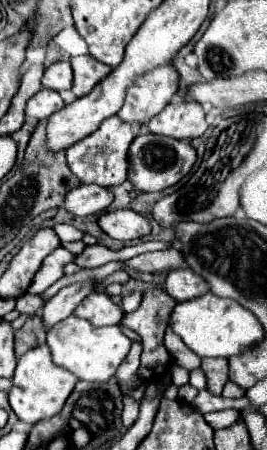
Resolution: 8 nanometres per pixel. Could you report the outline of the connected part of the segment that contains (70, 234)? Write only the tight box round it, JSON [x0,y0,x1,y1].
[54,225,82,241]

